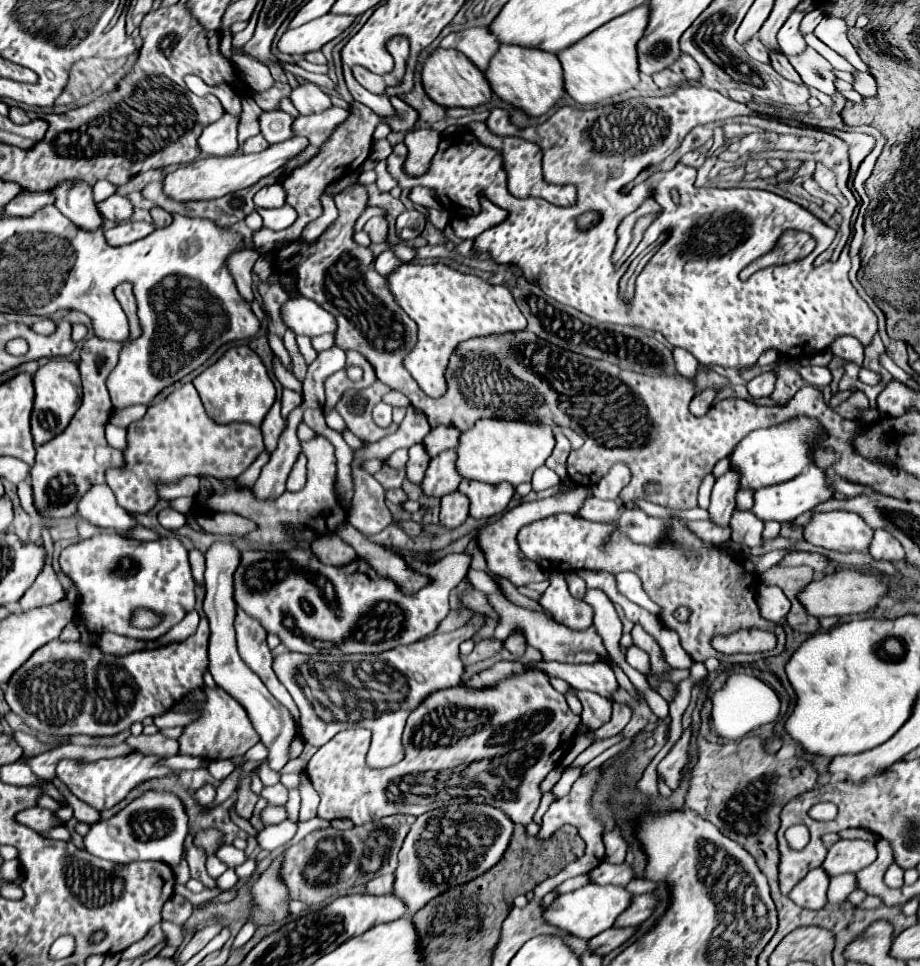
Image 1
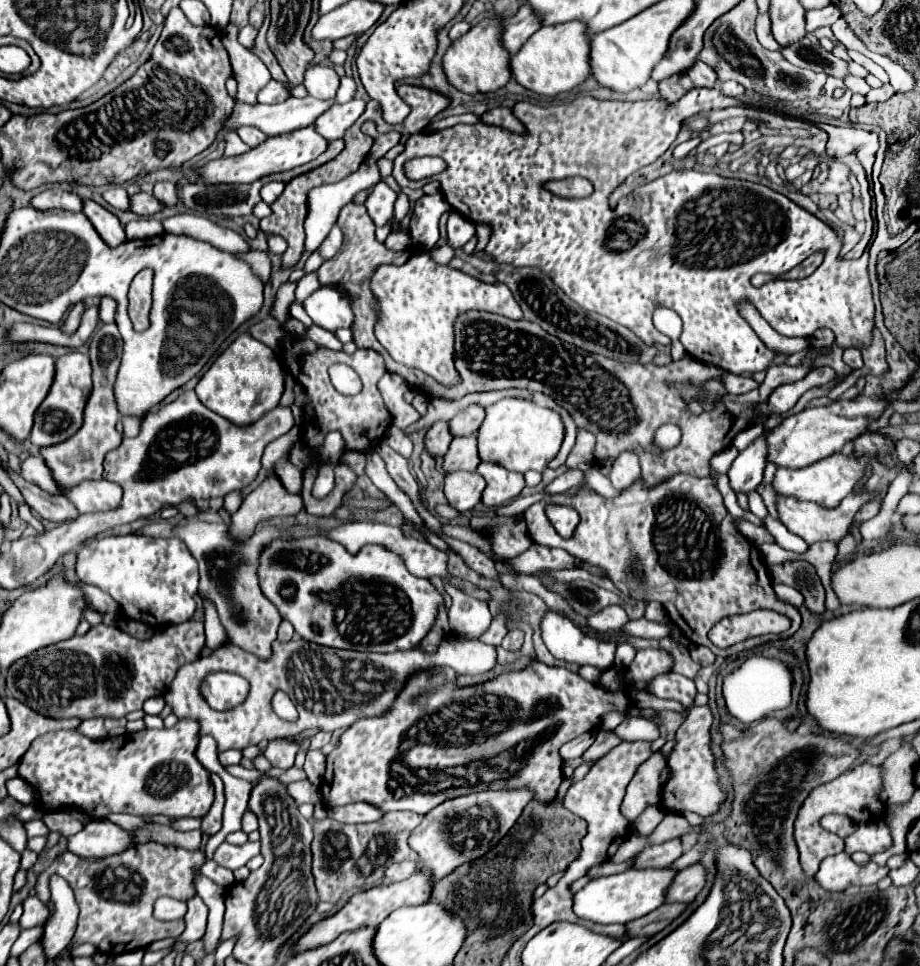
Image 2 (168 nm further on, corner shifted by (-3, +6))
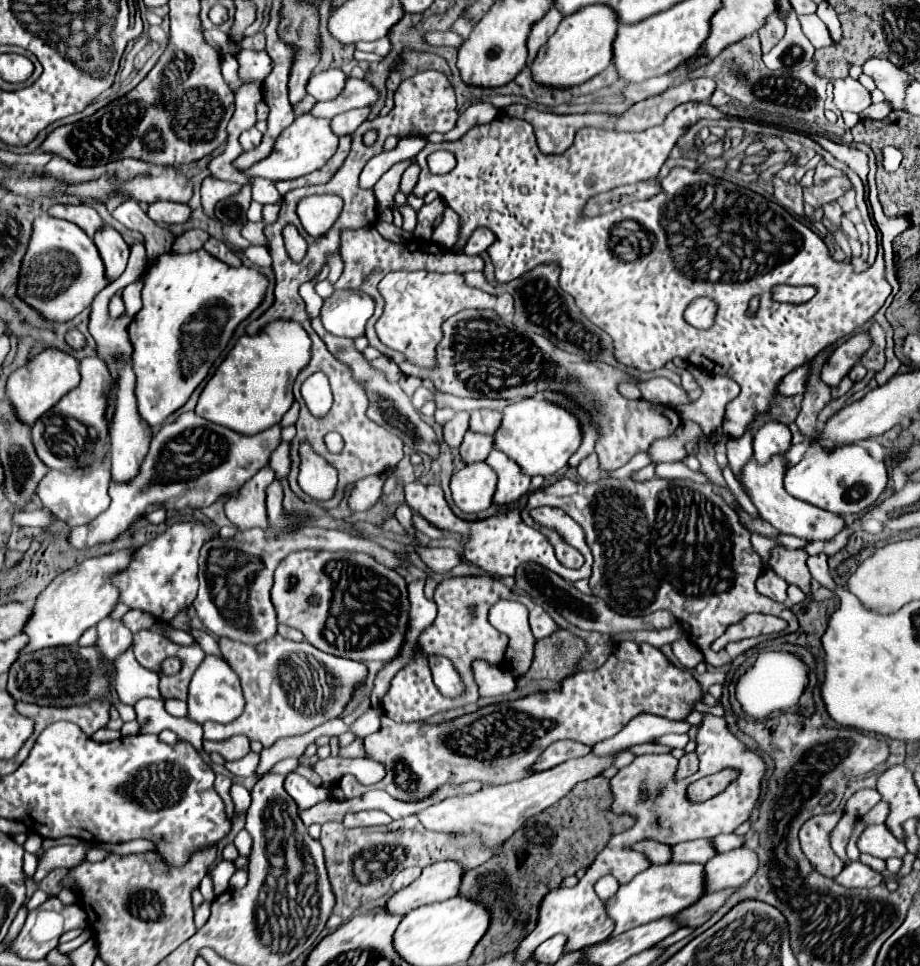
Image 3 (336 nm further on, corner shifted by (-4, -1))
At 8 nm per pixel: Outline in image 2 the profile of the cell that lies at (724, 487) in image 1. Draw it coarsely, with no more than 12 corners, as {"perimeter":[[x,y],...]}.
{"perimeter":[[762,434],[728,470],[734,492],[754,490],[768,462]]}

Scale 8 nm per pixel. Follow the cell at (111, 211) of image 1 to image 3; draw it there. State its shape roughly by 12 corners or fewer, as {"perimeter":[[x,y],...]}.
{"perimeter":[[157,201],[147,215],[155,223],[183,223],[189,207]]}

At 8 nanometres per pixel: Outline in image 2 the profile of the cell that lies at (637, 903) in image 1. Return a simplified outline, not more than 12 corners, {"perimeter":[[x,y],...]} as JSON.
{"perimeter":[[692,864],[668,892],[668,902],[692,902],[706,886],[706,870]]}

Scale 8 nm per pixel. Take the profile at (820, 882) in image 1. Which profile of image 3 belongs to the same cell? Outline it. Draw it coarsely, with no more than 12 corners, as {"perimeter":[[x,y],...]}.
{"perimeter":[[861,861],[847,863],[833,877],[839,885],[861,889],[881,885],[881,873]]}

